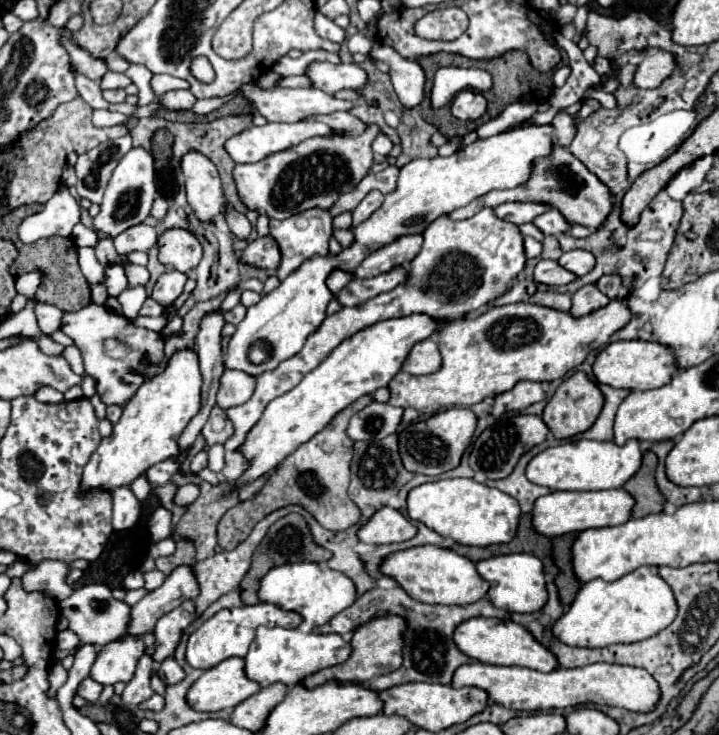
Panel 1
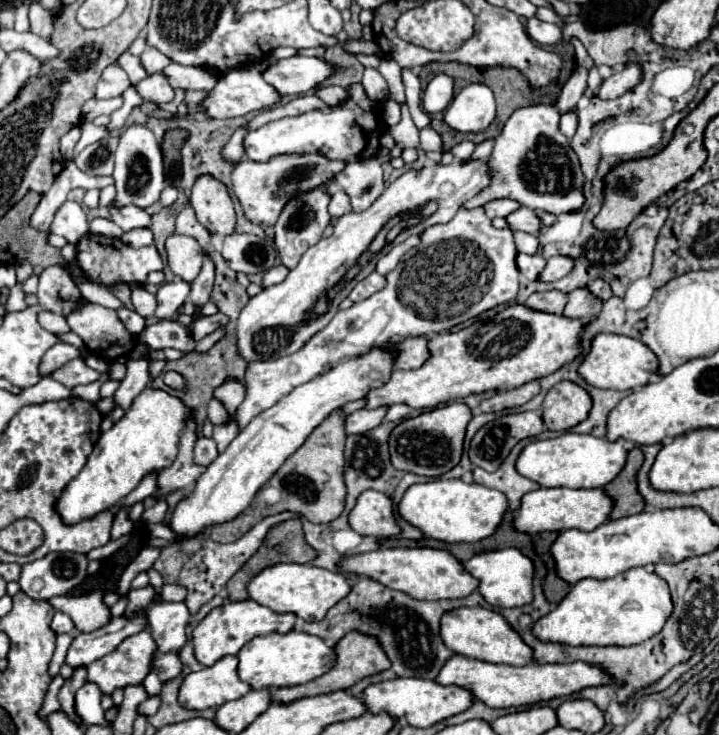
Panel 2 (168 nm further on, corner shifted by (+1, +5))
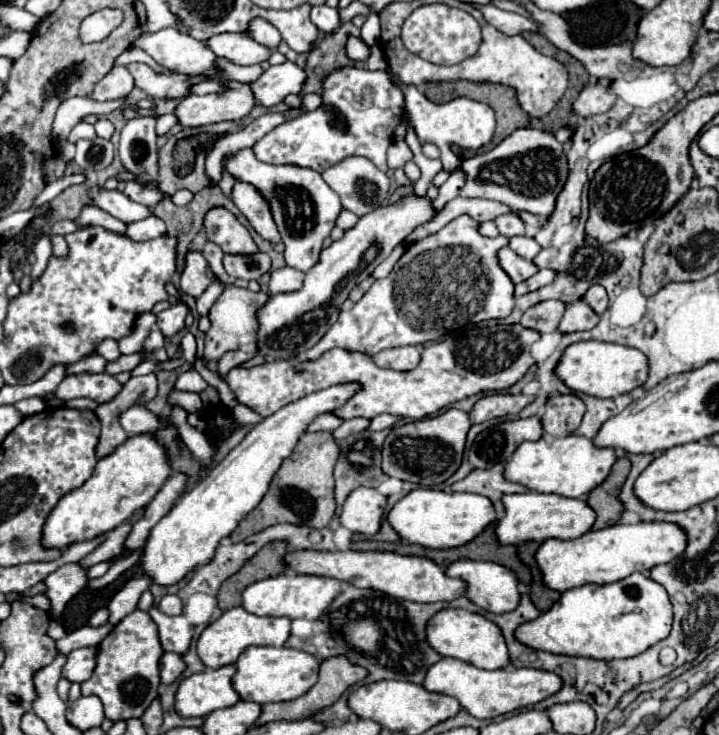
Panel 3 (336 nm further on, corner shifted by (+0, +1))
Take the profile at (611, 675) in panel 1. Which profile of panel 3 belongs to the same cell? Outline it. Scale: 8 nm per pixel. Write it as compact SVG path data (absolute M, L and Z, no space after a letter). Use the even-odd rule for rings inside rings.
M444 657L428 669L422 685L424 685L424 689L428 689L432 693L444 693L444 695L456 697L460 701L462 709L478 719L494 719L498 715L534 705L546 697L554 695L556 691L560 691L562 679L554 673L538 671L538 669L504 667L504 669L496 669L496 671L484 671L470 663Z

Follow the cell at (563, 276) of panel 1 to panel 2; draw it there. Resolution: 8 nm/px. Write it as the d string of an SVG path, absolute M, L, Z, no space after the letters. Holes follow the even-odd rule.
M519 253L517 255L517 267L519 267L519 273L523 279L537 279L541 275L541 269L545 269L545 259L541 255L525 255L525 253Z

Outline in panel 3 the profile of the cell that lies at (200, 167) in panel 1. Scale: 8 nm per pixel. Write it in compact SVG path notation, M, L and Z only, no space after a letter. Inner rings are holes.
M222 207L210 209L204 221L204 231L208 239L216 243L224 253L234 255L258 253L258 247L248 229L228 209Z

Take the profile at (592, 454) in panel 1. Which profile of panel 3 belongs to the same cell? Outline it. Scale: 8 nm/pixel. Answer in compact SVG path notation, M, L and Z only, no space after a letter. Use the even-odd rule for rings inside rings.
M566 435L554 439L524 441L504 467L506 479L538 493L556 493L562 497L584 499L596 485L600 485L616 461L614 449L600 449L590 439L580 435Z

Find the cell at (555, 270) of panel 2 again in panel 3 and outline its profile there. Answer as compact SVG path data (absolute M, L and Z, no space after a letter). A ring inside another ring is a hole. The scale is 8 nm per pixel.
M540 269L540 271L538 271L536 275L532 275L530 279L518 283L516 289L514 289L514 295L520 297L520 295L526 295L526 293L530 293L530 291L536 291L536 289L540 289L540 287L552 283L554 277L556 277L554 271L550 271L550 269Z

